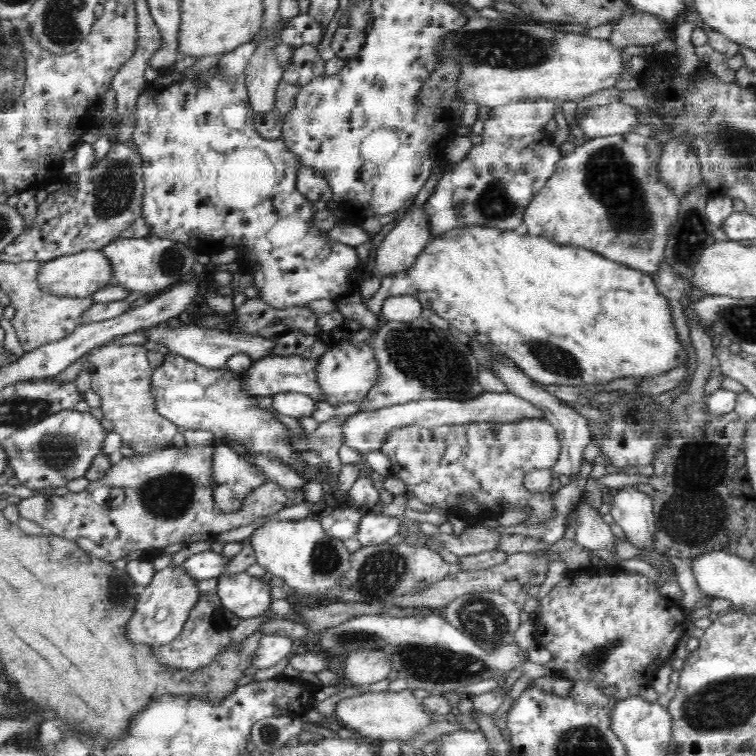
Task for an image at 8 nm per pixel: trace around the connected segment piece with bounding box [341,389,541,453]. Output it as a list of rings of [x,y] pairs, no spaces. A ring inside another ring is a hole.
[[[483,389],[482,392],[465,399],[450,397],[421,398],[408,402],[389,404],[381,407],[366,407],[344,416],[341,427],[343,439],[346,445],[360,453],[368,453],[380,450],[385,432],[396,425],[406,423],[418,423],[427,427],[441,425],[442,423],[463,423],[468,421],[481,421],[482,419],[498,419],[498,421],[514,420],[518,417],[533,417],[541,412],[532,406],[526,399],[513,392],[490,392]]]

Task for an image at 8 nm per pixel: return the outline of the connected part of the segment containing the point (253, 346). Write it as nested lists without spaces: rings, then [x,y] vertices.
[[[158,324],[158,326],[147,330],[149,332],[149,340],[160,339],[160,341],[168,343],[170,352],[186,355],[186,358],[194,359],[194,361],[204,363],[204,365],[209,367],[224,365],[226,360],[230,356],[234,356],[234,354],[246,354],[255,362],[273,357],[274,354],[277,354],[278,348],[280,348],[276,339],[270,338],[268,335],[248,333],[248,331],[220,332],[219,330],[197,328],[197,326],[180,326],[180,330],[169,330],[163,324]]]

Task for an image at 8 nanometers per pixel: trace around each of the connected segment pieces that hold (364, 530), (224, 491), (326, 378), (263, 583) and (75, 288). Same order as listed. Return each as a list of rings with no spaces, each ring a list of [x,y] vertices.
[[[379,508],[370,509],[362,518],[356,537],[362,546],[384,543],[403,531],[402,521],[396,516],[382,514]]]
[[[217,438],[211,445],[211,493],[213,506],[220,513],[230,514],[230,512],[240,510],[246,498],[268,481],[268,473],[264,471],[264,467],[254,463],[250,457],[238,453],[237,449],[224,440]]]
[[[347,341],[345,344],[333,345],[332,349],[320,357],[319,376],[326,389],[326,401],[345,403],[356,397],[368,394],[376,378],[376,363],[373,361],[371,350],[365,342],[357,345]]]
[[[246,570],[217,577],[218,593],[224,607],[238,617],[258,616],[273,603],[272,587],[263,576],[252,576]]]
[[[102,249],[83,250],[78,254],[45,261],[45,266],[42,266],[42,272],[38,276],[38,281],[42,282],[42,285],[50,287],[54,293],[58,293],[58,295],[78,295],[78,297],[92,296],[98,290],[112,285],[113,280],[114,263]]]

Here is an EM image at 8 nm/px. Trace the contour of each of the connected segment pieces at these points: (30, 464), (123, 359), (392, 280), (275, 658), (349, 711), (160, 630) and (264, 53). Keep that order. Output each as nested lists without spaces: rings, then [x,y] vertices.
[[[62,409],[46,415],[32,426],[16,430],[2,443],[10,455],[16,478],[23,486],[40,490],[66,486],[69,480],[82,477],[92,459],[100,453],[106,433],[100,421],[89,412]]]
[[[112,339],[90,347],[80,356],[80,374],[88,374],[92,379],[91,388],[100,398],[103,416],[112,424],[113,431],[120,434],[124,445],[129,446],[135,453],[147,451],[154,447],[169,447],[173,445],[178,425],[170,418],[164,417],[156,410],[156,395],[152,390],[154,368],[148,359],[151,350],[145,344],[122,344]]]
[[[485,224],[454,226],[454,228],[448,228],[446,232],[442,232],[438,236],[431,236],[426,246],[419,250],[413,261],[403,271],[390,271],[380,276],[380,281],[381,287],[378,293],[370,302],[366,302],[366,307],[374,314],[380,315],[381,302],[385,296],[413,296],[422,309],[434,312],[442,320],[449,322],[450,326],[466,332],[469,337],[492,345],[502,354],[516,361],[516,364],[528,376],[543,385],[554,383],[574,386],[580,383],[602,383],[608,382],[612,378],[618,378],[618,376],[643,376],[643,379],[646,379],[647,377],[656,376],[656,374],[662,374],[666,370],[670,370],[671,366],[688,360],[685,346],[680,343],[678,333],[672,323],[668,301],[658,293],[649,273],[629,267],[624,263],[616,262],[614,259],[598,253],[598,251],[590,250],[584,246],[555,242],[555,240],[540,234],[520,234],[518,230],[501,230],[501,228],[496,226],[485,226]]]
[[[262,633],[258,646],[256,646],[255,658],[252,666],[256,668],[268,668],[287,656],[291,650],[295,638],[290,634],[266,634]]]
[[[405,689],[400,692],[367,691],[358,696],[340,698],[334,704],[333,719],[336,726],[345,726],[369,738],[371,742],[380,744],[394,738],[399,738],[402,743],[408,742],[412,736],[424,729],[434,716],[424,709],[421,700],[414,697],[412,690]]]
[[[171,563],[168,567],[158,570],[148,586],[144,587],[140,601],[138,602],[137,614],[132,618],[128,626],[129,636],[137,644],[153,644],[153,646],[165,646],[177,638],[184,628],[184,624],[199,602],[201,579],[191,574],[186,565]]]
[[[270,35],[266,42],[262,42],[246,67],[249,106],[256,114],[275,111],[278,86],[284,74],[284,71],[275,64],[273,56],[269,52],[269,48],[276,40],[278,40],[277,37]]]

